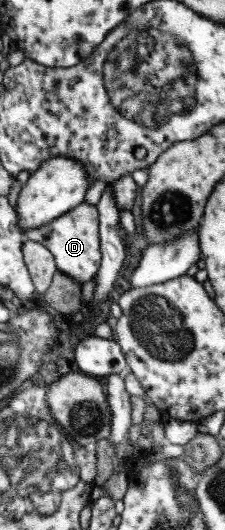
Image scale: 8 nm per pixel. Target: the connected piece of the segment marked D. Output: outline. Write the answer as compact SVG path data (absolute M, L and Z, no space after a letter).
M81 202L80 205L69 209L68 213L49 221L49 224L23 231L23 239L35 241L47 248L53 257L56 271L81 285L93 279L99 269L100 249L97 233L98 214L95 206Z

